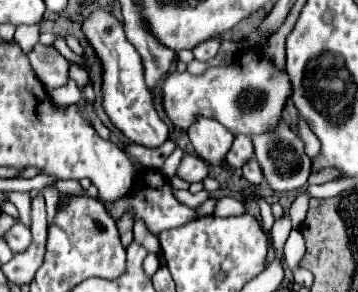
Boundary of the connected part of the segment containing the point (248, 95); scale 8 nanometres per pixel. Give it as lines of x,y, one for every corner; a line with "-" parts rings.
238,50
236,58
228,66
210,66
202,74
168,72
160,84
162,106
172,126
182,132
198,120
198,116
214,118
234,136
238,134
266,134
274,132
284,120
286,102
292,96
292,84
286,72
278,70
272,60
256,50

